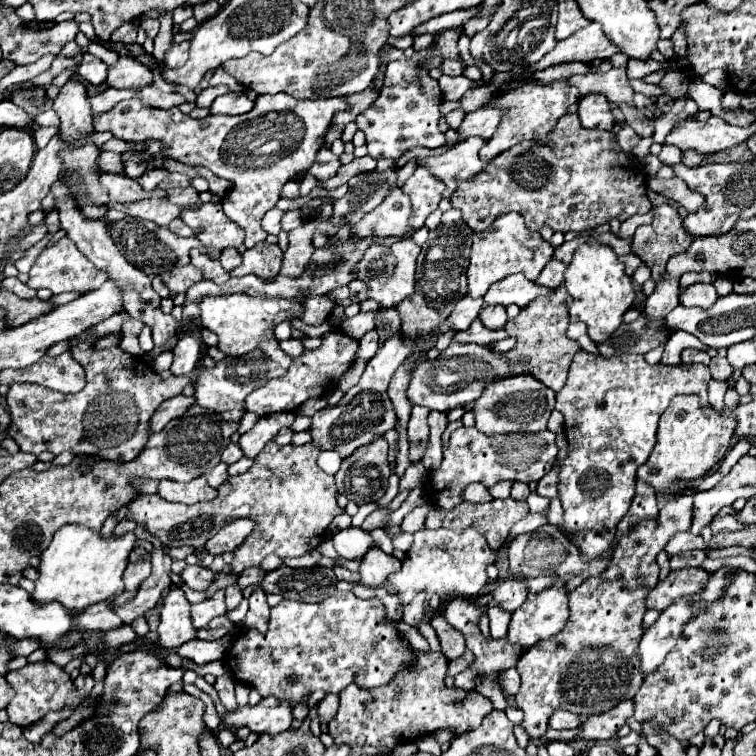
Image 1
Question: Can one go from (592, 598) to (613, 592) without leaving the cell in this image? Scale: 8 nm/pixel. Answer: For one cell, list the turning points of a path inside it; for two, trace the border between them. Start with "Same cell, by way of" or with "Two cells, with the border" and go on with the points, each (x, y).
Same cell, by way of (601, 588)

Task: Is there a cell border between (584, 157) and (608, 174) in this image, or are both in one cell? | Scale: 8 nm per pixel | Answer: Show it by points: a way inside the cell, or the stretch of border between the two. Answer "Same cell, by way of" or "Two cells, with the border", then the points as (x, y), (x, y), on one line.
Same cell, by way of (597, 165)

